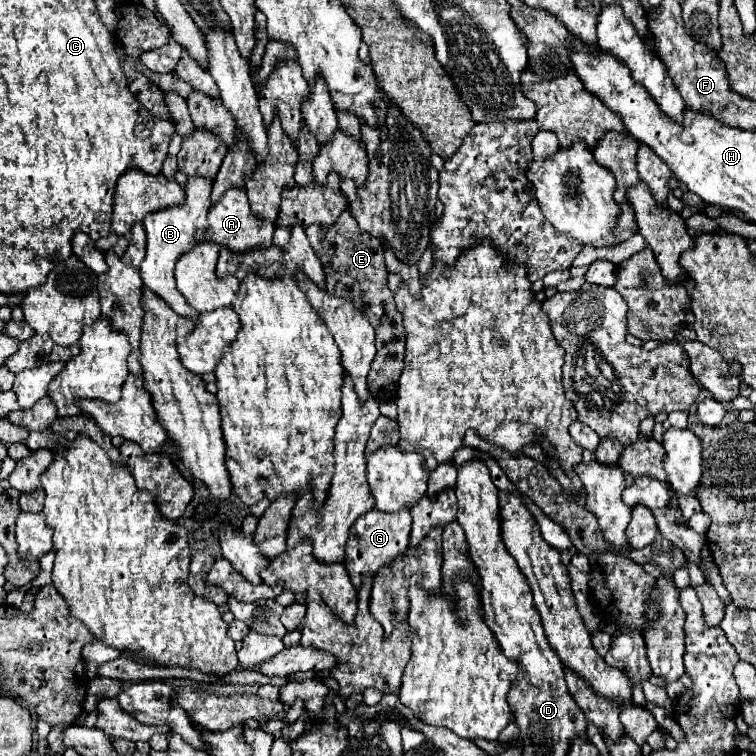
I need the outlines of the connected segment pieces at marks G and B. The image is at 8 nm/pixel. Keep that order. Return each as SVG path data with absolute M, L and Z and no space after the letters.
M371 509L353 527L349 529L349 541L345 547L345 567L355 585L363 583L363 577L371 573L375 577L377 569L383 565L389 565L399 553L403 553L409 547L409 535L411 535L411 513L409 509L401 509L393 515L385 515L383 511Z
M189 177L185 183L185 193L187 193L185 203L181 203L177 207L165 207L165 209L153 211L153 213L145 215L145 219L143 219L145 231L147 231L147 255L141 263L141 279L143 279L145 287L155 291L177 315L183 315L183 317L189 317L195 321L199 321L199 313L185 301L185 297L175 287L173 269L175 269L177 259L197 243L195 241L197 227L207 227L207 211L211 207L211 199L209 199L211 185L213 185L213 179Z

